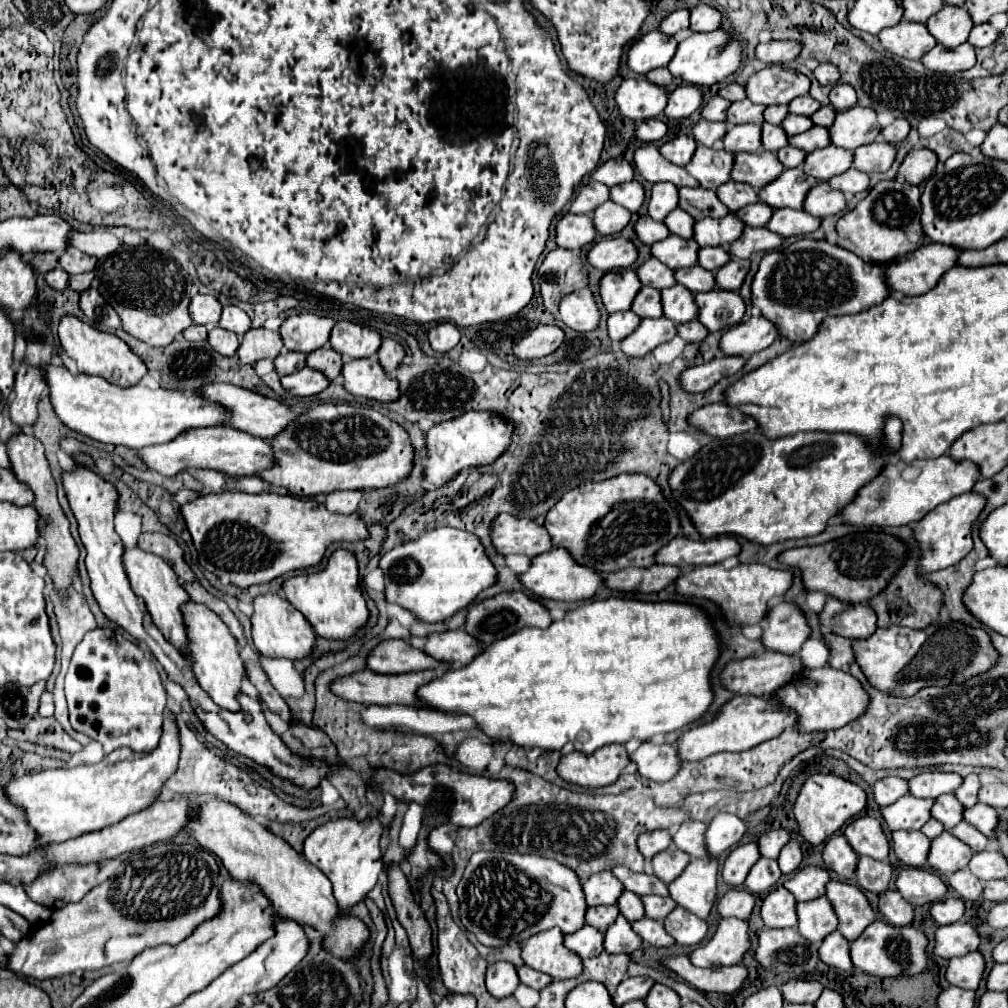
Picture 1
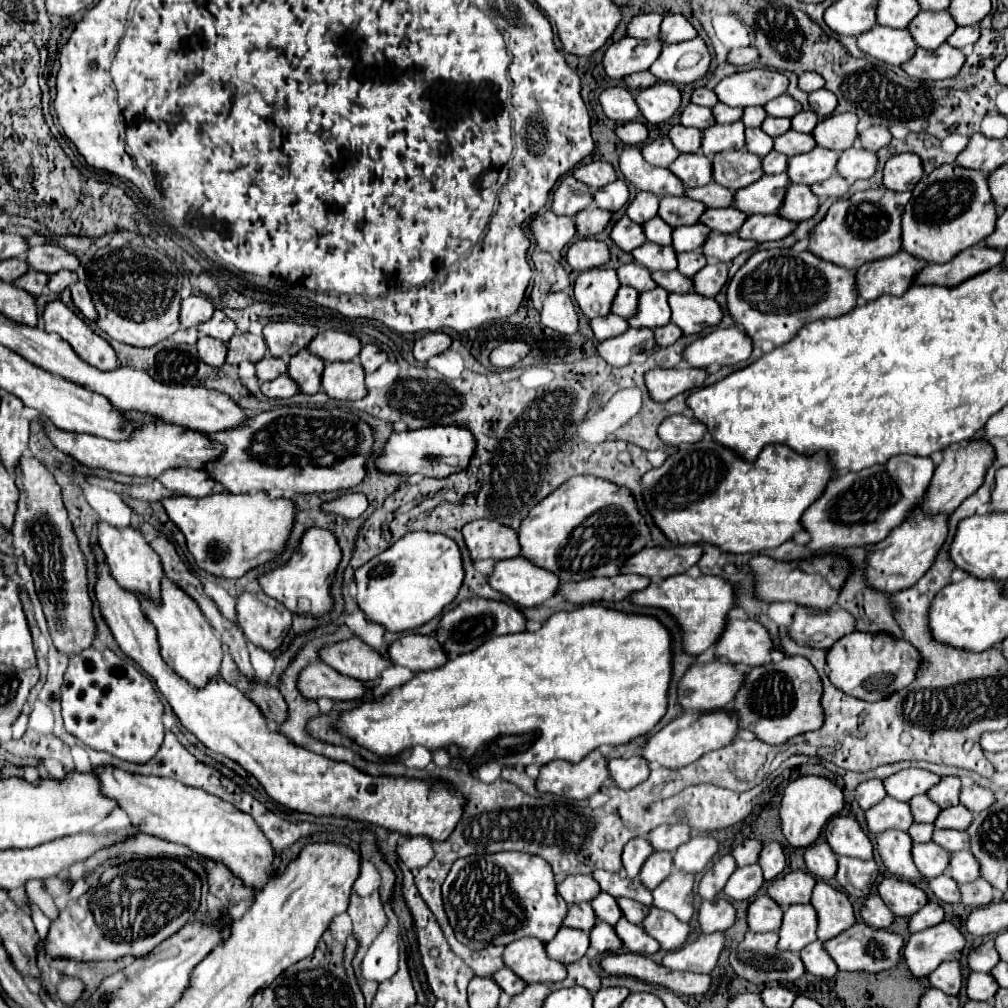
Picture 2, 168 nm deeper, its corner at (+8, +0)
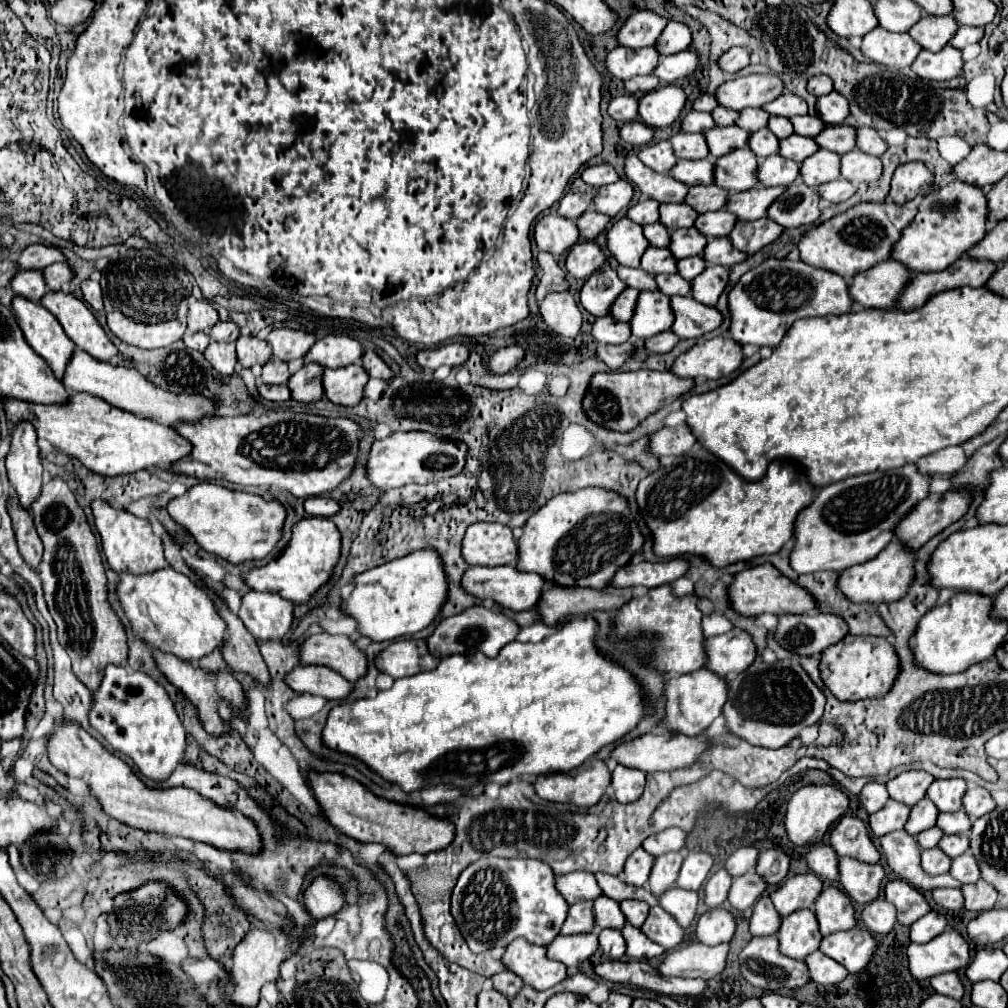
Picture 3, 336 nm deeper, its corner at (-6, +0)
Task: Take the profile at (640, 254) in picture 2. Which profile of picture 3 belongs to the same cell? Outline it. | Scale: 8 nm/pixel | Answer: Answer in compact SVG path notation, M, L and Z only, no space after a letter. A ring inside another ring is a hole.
M650 246L644 256L642 256L642 268L650 274L674 274L678 268L676 268L676 260L674 256L670 254L668 248L656 248L656 246Z

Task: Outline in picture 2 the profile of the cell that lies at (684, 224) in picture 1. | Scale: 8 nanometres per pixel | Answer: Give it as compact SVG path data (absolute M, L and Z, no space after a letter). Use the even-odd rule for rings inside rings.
M654 216L652 220L644 222L642 230L650 242L656 242L660 246L672 244L672 228L666 222L660 222L660 216Z

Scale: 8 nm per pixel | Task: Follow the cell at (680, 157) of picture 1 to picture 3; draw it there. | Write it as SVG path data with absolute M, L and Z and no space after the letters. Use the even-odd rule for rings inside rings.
M668 140L640 148L638 156L640 156L642 162L646 162L646 166L650 166L652 170L662 172L662 174L670 172L672 166L678 162L678 156L674 154L674 148L670 146Z

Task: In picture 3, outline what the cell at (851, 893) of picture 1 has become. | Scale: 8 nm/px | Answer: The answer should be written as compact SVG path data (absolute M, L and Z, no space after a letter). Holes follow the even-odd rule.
M826 886L814 904L814 912L820 924L822 936L840 930L852 930L856 926L856 912L852 900L836 886Z

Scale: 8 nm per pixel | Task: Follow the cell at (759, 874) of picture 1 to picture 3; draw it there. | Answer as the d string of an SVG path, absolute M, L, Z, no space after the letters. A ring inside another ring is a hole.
M752 870L740 878L734 878L728 892L728 904L736 910L746 910L764 894L766 888L766 882L762 882L762 878L758 878L758 872Z

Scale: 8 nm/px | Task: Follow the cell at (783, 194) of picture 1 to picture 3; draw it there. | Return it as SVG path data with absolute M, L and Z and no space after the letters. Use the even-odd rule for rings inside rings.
M754 186L744 192L730 194L726 208L738 216L738 220L756 220L766 216L766 210L770 208L770 202L782 194L782 186Z

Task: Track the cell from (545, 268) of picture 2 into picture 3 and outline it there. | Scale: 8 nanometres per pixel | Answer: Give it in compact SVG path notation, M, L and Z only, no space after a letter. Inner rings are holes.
M540 252L538 254L538 268L540 268L540 272L538 272L540 284L536 290L538 300L542 300L550 292L562 292L562 290L570 288L570 284L566 280L566 272L560 268L558 260L552 254Z

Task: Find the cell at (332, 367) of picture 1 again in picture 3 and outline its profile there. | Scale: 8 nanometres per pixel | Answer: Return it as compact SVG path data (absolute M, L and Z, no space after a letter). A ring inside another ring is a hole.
M302 364L302 368L288 382L294 400L298 400L298 402L316 402L324 396L322 368L324 366L318 366L318 364Z

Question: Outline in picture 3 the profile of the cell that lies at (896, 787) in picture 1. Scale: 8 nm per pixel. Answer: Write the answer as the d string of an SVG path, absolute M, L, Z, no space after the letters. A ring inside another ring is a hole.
M868 782L860 792L860 802L868 814L878 812L878 808L882 808L888 802L888 798L890 796L886 790L886 784L880 784L880 782Z

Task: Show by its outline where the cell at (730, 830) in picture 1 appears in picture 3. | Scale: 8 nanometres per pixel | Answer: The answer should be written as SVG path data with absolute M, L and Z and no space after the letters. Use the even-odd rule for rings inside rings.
M692 850L682 864L676 886L686 888L686 890L698 890L702 886L702 882L706 880L712 864L714 864L714 856L710 852Z

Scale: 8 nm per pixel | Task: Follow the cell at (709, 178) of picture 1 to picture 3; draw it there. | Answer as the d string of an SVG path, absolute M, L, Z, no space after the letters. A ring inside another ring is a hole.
M678 160L678 164L670 170L670 176L676 180L696 186L696 184L712 184L714 182L714 160Z

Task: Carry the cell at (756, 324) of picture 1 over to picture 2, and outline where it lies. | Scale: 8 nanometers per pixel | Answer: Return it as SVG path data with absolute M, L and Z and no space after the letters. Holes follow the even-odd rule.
M736 326L726 330L718 328L706 336L700 336L684 348L682 360L692 368L708 366L734 366L748 360L752 354L750 338Z

